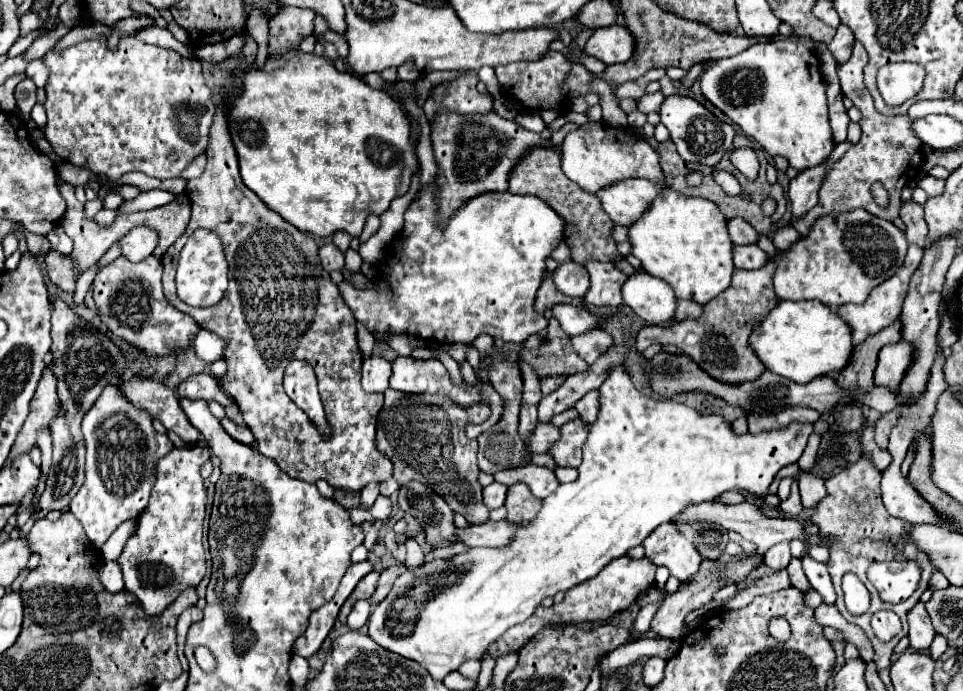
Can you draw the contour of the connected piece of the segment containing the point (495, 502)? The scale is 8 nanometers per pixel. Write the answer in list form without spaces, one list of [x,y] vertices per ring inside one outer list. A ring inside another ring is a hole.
[[[492,482],[492,484],[486,486],[484,492],[482,492],[484,504],[486,504],[490,510],[492,510],[492,508],[500,508],[500,506],[504,504],[504,500],[506,500],[506,490],[508,490],[508,486],[498,484],[498,482]]]

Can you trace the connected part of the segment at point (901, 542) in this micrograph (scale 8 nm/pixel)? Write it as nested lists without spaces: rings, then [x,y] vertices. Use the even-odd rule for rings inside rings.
[[[860,456],[858,462],[850,464],[848,468],[844,468],[842,472],[838,472],[836,476],[832,476],[832,478],[826,480],[826,492],[828,494],[818,502],[818,506],[816,506],[814,514],[812,514],[812,524],[816,524],[820,528],[820,536],[826,540],[824,546],[830,552],[830,560],[828,560],[826,566],[828,566],[830,578],[834,582],[834,588],[836,588],[836,594],[838,594],[838,602],[836,602],[838,612],[846,618],[846,622],[856,624],[856,626],[860,626],[864,630],[874,648],[874,664],[876,664],[878,672],[891,665],[894,646],[898,644],[900,638],[904,638],[908,634],[909,625],[906,624],[906,614],[916,606],[916,602],[920,600],[922,592],[928,588],[930,576],[936,572],[936,568],[932,568],[932,564],[930,564],[930,558],[908,538],[912,526],[904,524],[904,520],[900,520],[900,518],[890,516],[888,510],[884,508],[882,498],[880,498],[880,478],[882,478],[882,472],[870,462],[870,458]],[[902,558],[904,560],[918,560],[918,562],[926,560],[928,566],[922,566],[920,588],[906,600],[906,604],[892,606],[892,610],[902,620],[902,632],[894,640],[884,643],[879,641],[875,636],[870,626],[871,618],[866,617],[866,612],[860,614],[860,616],[854,616],[854,614],[850,614],[846,610],[846,606],[844,606],[844,594],[842,594],[842,588],[840,588],[840,580],[842,580],[842,576],[846,572],[852,572],[852,574],[856,574],[864,582],[871,594],[872,607],[870,607],[869,614],[872,615],[882,610],[885,602],[880,599],[876,589],[867,583],[866,570],[868,570],[868,564],[872,564],[872,562],[884,562],[884,560],[902,560]]]

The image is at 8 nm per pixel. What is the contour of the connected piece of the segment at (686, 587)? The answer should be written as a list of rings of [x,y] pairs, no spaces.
[[[724,554],[724,556],[722,556],[720,560],[716,560],[716,562],[704,560],[702,566],[700,566],[700,572],[698,572],[700,578],[692,580],[690,584],[682,584],[676,594],[666,596],[666,600],[664,600],[662,606],[658,608],[658,614],[652,618],[652,624],[650,624],[652,632],[666,632],[666,638],[680,640],[680,638],[684,636],[684,632],[682,632],[682,620],[686,618],[688,612],[692,612],[692,610],[696,610],[696,608],[700,608],[700,606],[706,606],[706,604],[712,600],[712,596],[714,596],[714,592],[716,592],[718,588],[722,588],[722,586],[726,586],[726,584],[738,584],[738,582],[746,580],[746,578],[750,576],[750,572],[752,572],[754,568],[758,568],[760,564],[762,564],[762,556],[758,556],[758,554],[748,556],[748,558],[746,558],[746,556],[738,556],[738,558],[734,558],[734,560],[732,560],[732,556]]]

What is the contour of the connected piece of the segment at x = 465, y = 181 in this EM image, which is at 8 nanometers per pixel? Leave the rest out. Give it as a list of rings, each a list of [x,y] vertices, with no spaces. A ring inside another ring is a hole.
[[[494,110],[488,114],[440,114],[440,118],[432,118],[432,148],[434,148],[434,158],[438,164],[436,172],[436,198],[438,198],[438,226],[446,226],[448,218],[452,218],[452,212],[456,212],[468,198],[476,198],[476,194],[486,194],[486,192],[506,192],[508,190],[508,178],[522,154],[528,154],[528,148],[536,146],[552,146],[548,138],[542,138],[542,134],[524,130],[516,122],[500,118]]]

